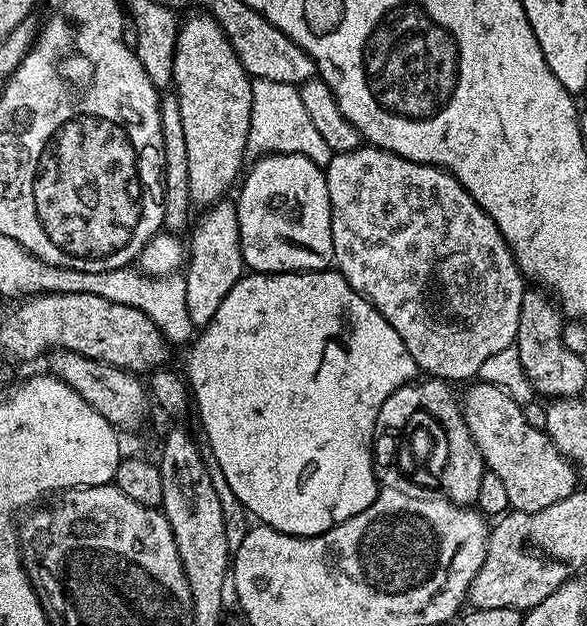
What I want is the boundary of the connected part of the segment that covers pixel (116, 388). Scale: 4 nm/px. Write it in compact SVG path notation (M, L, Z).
M55 349L49 352L49 359L49 374L76 389L76 393L80 393L80 397L84 397L84 401L88 401L88 405L92 405L92 409L96 409L96 413L103 415L119 432L138 431L145 425L146 414L152 408L152 399L148 394L147 384L143 381L141 383L138 380L141 378L135 372L125 371L123 367L113 367L104 361L96 361L92 357L84 357L71 351Z

